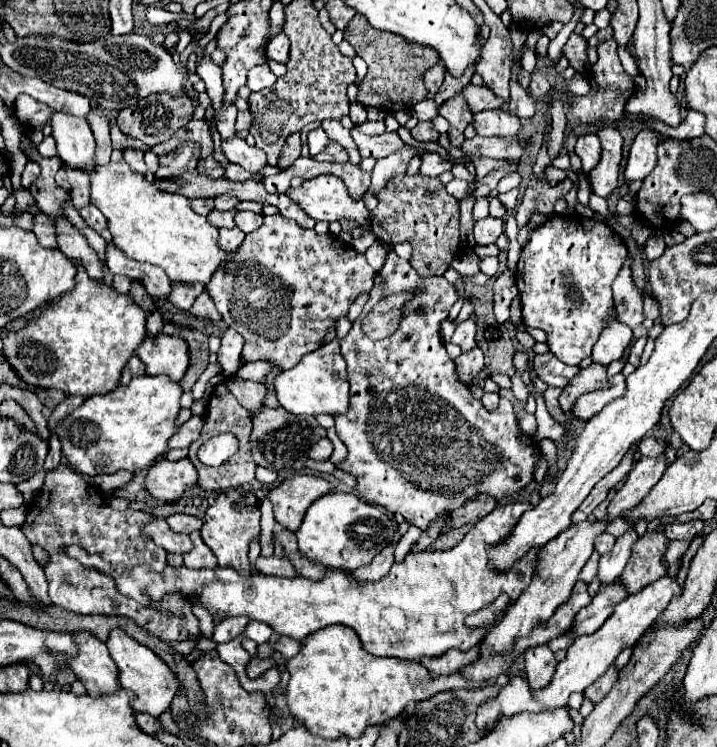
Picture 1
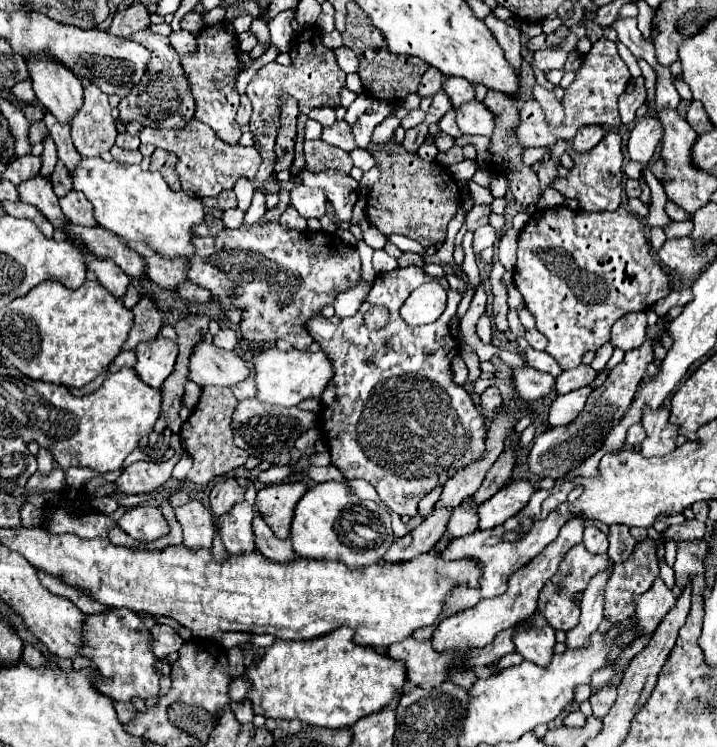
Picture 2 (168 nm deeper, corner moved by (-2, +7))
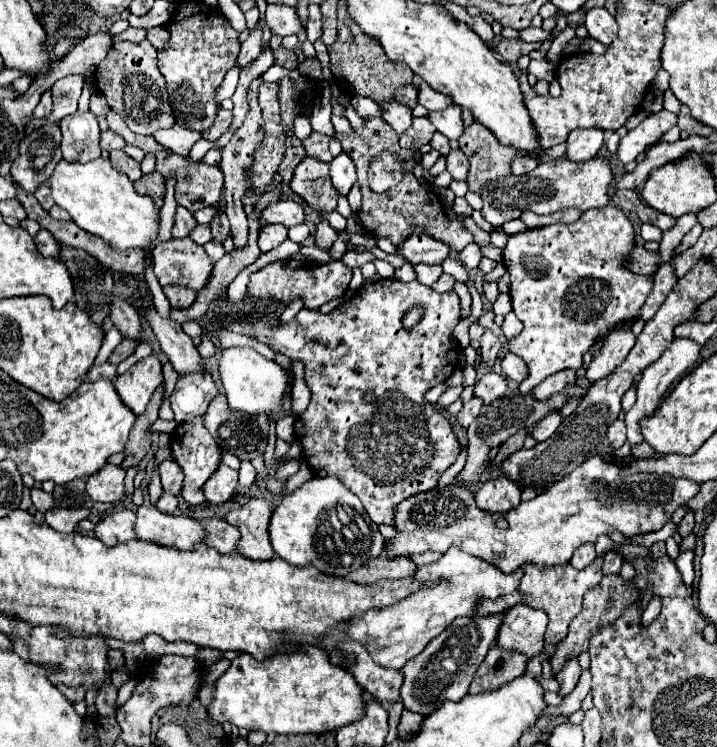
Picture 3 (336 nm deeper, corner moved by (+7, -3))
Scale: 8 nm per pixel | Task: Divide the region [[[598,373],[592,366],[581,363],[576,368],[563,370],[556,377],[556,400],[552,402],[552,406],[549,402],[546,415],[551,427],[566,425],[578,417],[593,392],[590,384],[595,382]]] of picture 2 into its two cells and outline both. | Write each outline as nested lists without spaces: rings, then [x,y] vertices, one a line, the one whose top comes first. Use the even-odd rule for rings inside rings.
[[[582,363],[576,368],[563,370],[562,374],[556,377],[554,394],[566,395],[574,390],[590,386],[592,382],[595,382],[598,373],[592,366],[586,366],[586,364]]]
[[[585,386],[579,390],[574,390],[566,395],[556,395],[552,406],[550,402],[547,407],[547,421],[551,427],[563,426],[574,421],[578,414],[584,409],[586,401],[593,389]]]

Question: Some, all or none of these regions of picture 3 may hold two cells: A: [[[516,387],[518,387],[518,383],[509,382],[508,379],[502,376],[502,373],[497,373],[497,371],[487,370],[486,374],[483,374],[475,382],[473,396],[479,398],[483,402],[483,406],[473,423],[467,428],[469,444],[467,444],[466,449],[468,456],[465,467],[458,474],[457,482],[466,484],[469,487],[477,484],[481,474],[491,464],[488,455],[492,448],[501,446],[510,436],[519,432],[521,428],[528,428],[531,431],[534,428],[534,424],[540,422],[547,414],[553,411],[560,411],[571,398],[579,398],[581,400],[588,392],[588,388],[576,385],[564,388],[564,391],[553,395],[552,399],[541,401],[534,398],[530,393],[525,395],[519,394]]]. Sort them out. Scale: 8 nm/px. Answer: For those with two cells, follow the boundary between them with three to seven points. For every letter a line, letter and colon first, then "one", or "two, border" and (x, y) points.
A: two, border (509, 382), (500, 398), (483, 405)

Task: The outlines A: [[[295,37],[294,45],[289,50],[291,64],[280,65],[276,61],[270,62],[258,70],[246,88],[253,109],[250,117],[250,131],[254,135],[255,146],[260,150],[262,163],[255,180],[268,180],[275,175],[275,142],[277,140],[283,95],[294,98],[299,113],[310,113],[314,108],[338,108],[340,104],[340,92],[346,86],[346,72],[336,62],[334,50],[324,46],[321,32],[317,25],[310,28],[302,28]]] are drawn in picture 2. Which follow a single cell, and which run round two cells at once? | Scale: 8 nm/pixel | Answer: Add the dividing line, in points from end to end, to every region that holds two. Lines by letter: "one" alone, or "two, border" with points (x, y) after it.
A: one

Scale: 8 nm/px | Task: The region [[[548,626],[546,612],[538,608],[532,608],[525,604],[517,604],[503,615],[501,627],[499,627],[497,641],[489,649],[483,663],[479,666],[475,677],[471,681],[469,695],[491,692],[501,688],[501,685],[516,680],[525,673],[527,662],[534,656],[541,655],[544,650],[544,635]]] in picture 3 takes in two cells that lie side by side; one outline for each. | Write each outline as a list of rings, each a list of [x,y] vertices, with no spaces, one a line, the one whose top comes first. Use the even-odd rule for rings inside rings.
[[[519,603],[504,613],[496,644],[506,651],[519,651],[533,659],[544,650],[547,626],[546,612]]]
[[[495,643],[475,672],[475,677],[469,686],[469,695],[491,692],[509,681],[516,680],[518,676],[525,673],[528,661],[529,658],[521,652],[506,651]]]

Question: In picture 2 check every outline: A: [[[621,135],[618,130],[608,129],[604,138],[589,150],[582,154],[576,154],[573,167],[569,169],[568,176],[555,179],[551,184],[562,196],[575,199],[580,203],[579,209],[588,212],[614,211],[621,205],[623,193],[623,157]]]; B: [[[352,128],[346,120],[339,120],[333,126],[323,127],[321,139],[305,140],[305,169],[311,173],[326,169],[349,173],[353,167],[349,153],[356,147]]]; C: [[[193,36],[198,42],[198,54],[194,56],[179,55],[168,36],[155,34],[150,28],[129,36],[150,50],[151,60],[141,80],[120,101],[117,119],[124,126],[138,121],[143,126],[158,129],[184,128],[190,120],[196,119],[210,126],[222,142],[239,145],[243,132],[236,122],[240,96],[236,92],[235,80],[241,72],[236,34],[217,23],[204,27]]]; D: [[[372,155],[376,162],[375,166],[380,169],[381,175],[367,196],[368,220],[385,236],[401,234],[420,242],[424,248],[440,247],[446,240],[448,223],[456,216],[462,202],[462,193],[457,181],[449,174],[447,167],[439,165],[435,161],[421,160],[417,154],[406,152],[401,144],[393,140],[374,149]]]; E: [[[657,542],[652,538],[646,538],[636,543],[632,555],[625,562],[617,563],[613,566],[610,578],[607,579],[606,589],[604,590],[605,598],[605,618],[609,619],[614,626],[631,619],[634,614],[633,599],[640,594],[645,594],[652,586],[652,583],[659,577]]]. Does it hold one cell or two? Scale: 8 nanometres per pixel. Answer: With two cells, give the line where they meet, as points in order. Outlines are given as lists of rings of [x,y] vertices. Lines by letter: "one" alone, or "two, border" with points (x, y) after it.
A: one
B: two, border (321, 139), (335, 146), (349, 152)
C: two, border (179, 55), (179, 64), (194, 98), (194, 118)
D: one
E: one

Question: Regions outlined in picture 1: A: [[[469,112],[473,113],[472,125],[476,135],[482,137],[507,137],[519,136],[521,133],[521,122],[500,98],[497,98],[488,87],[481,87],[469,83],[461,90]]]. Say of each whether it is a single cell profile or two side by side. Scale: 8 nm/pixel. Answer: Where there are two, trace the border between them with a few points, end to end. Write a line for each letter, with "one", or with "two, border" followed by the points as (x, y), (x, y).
A: two, border (505, 105), (498, 108), (480, 110), (473, 114)

